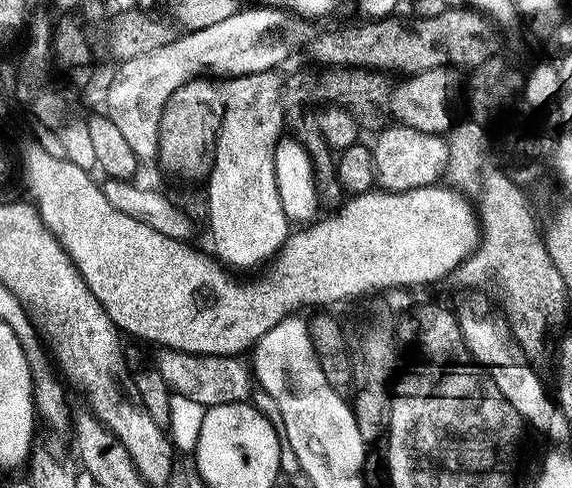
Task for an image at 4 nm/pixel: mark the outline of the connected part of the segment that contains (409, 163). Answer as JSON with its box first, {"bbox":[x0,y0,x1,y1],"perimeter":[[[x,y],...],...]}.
{"bbox":[373,126,449,191],"perimeter":[[[403,126],[387,127],[377,135],[373,145],[377,183],[383,191],[406,191],[437,185],[445,177],[449,166],[449,146],[443,135],[422,133]]]}

